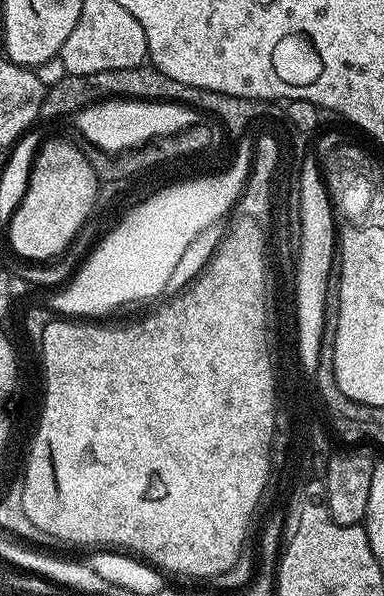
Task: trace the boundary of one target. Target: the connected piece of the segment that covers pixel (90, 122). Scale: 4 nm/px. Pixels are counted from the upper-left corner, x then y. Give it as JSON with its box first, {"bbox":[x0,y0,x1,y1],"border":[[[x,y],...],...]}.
{"bbox":[73,99,200,155],"border":[[[112,99],[96,101],[74,114],[73,122],[79,133],[88,141],[88,146],[103,153],[122,155],[155,141],[158,137],[172,137],[175,133],[200,124],[200,110],[177,101],[132,101],[130,99]]]}

